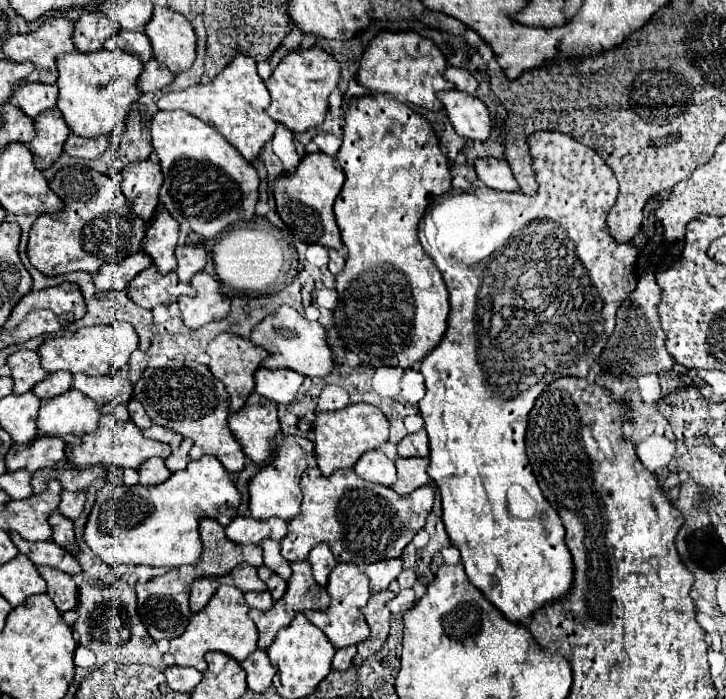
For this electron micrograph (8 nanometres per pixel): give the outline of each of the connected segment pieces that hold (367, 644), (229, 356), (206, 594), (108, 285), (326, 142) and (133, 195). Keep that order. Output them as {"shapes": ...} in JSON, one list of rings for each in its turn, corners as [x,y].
{"shapes":[[[[389,589],[381,591],[381,593],[373,593],[369,603],[365,605],[365,609],[361,609],[361,613],[367,619],[367,625],[371,629],[371,635],[367,641],[361,641],[357,645],[357,655],[353,657],[353,665],[361,665],[369,655],[377,653],[381,649],[381,645],[385,643],[387,635],[389,635],[389,619],[391,613],[385,607],[385,603],[393,597],[393,593]]],[[[221,333],[217,335],[209,347],[207,347],[207,353],[211,357],[209,361],[209,369],[211,373],[223,381],[229,397],[231,397],[231,411],[239,411],[241,405],[245,403],[245,399],[249,397],[249,393],[253,391],[255,387],[255,381],[253,381],[253,373],[257,371],[257,367],[261,365],[261,361],[267,357],[267,351],[253,345],[249,339],[243,339],[239,335],[231,335],[231,333]]],[[[201,579],[201,581],[195,581],[193,585],[191,585],[191,607],[193,607],[193,611],[197,613],[197,611],[201,611],[201,603],[207,603],[209,601],[209,597],[213,595],[213,583],[211,583],[211,579],[207,581],[207,579]]],[[[137,251],[131,257],[125,257],[125,261],[121,263],[105,263],[101,265],[101,269],[93,275],[97,289],[101,291],[117,291],[117,289],[125,289],[127,283],[141,271],[151,267],[153,261],[147,253]]],[[[317,133],[317,135],[313,137],[313,141],[315,141],[317,147],[319,147],[323,153],[327,153],[327,155],[335,155],[337,149],[339,149],[339,145],[341,145],[341,139],[335,137],[333,133]]],[[[151,159],[129,163],[123,167],[123,193],[129,199],[133,211],[143,221],[151,221],[157,209],[161,183],[163,183],[161,165]]]]}

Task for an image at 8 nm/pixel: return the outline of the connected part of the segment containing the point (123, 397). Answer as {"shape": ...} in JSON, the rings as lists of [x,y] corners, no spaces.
{"shape":[[[83,373],[73,375],[73,389],[81,391],[89,399],[93,399],[99,407],[111,401],[127,403],[131,397],[131,383],[121,375],[101,375],[101,377],[85,377]]]}

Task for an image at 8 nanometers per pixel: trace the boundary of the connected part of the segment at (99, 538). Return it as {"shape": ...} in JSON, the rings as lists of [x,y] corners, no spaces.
{"shape":[[[201,457],[199,461],[191,461],[187,469],[173,473],[169,481],[161,485],[133,485],[129,489],[119,485],[113,487],[107,499],[105,489],[99,491],[83,539],[109,567],[153,565],[171,569],[193,565],[201,555],[201,541],[197,541],[201,517],[213,517],[219,519],[221,525],[229,525],[239,507],[239,499],[235,483],[229,479],[225,467],[215,457]]]}

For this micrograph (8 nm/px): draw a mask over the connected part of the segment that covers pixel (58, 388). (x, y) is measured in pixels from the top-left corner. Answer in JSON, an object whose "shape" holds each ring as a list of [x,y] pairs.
{"shape":[[[51,373],[45,377],[45,381],[39,381],[35,387],[33,387],[33,393],[39,397],[39,399],[51,399],[55,395],[61,395],[65,391],[71,389],[71,373]]]}

